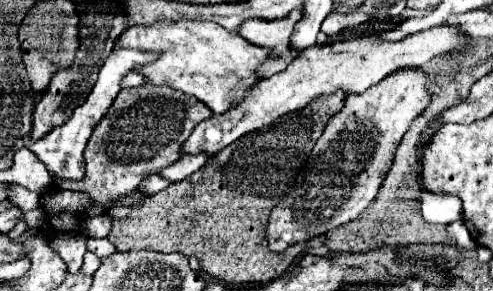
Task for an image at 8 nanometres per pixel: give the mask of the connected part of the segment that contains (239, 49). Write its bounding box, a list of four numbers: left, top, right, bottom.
[116,21,270,113]

